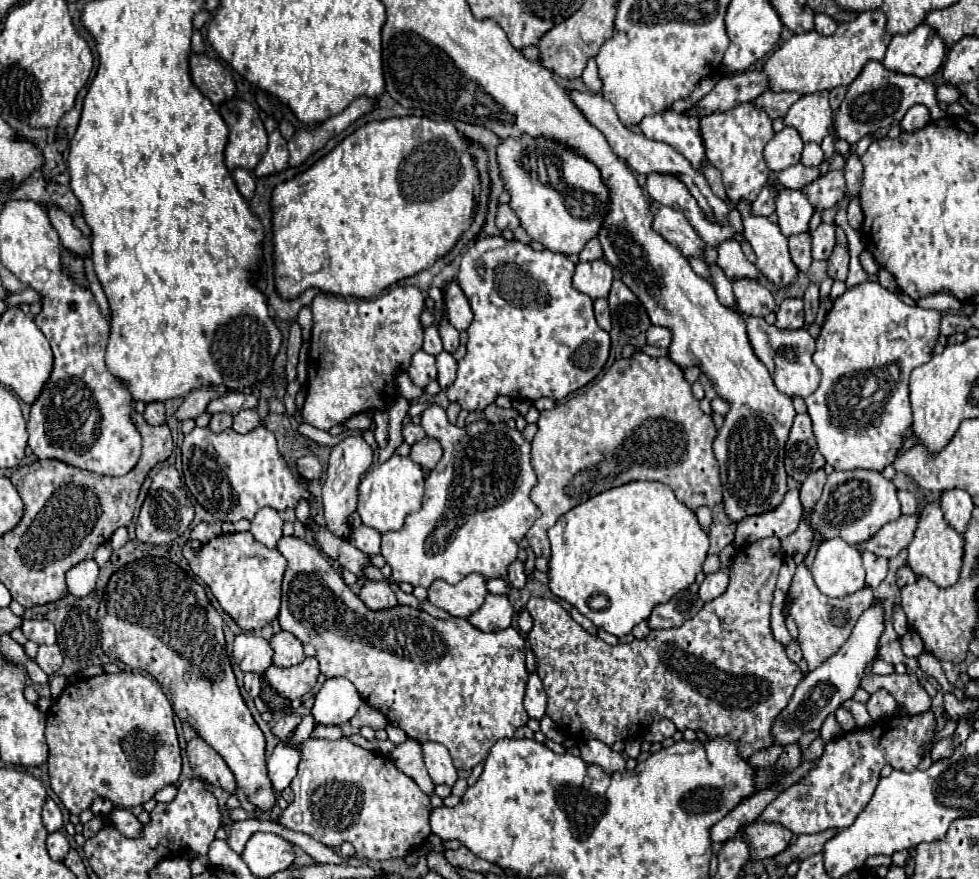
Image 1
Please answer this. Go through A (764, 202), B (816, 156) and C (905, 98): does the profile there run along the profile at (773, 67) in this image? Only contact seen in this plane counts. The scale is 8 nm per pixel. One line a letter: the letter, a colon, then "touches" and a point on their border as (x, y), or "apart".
A: apart
B: apart
C: touches (863, 67)

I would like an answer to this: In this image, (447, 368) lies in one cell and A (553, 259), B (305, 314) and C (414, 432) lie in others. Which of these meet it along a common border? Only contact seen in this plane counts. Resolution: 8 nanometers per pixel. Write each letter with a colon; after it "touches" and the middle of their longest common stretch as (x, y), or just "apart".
A: touches (455, 376)
B: apart
C: apart

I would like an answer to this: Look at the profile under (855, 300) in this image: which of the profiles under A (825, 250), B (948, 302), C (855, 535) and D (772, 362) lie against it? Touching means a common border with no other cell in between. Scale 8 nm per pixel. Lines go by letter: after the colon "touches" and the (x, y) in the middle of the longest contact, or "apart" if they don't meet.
A: apart
B: touches (929, 308)
C: touches (857, 469)
D: touches (817, 367)

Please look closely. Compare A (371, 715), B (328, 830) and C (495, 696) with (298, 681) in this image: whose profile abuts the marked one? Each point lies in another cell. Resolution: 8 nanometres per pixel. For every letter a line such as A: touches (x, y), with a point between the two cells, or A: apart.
A: apart
B: apart
C: touches (318, 664)

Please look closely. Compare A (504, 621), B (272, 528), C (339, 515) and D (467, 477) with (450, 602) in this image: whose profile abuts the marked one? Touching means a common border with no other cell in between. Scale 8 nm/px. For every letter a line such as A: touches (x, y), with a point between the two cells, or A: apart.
A: touches (477, 608)
B: apart
C: apart
D: touches (460, 581)

